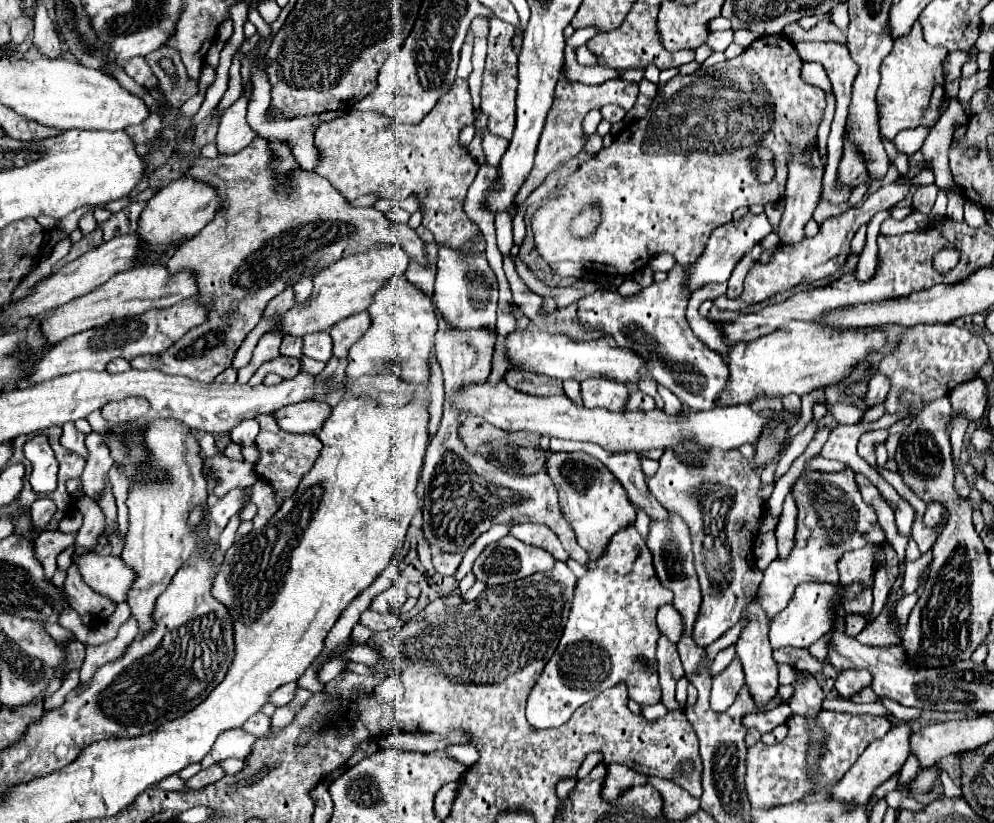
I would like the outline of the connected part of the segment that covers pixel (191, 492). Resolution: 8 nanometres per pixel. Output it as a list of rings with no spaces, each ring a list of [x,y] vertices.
[[[155,419],[146,424],[144,430],[146,446],[152,448],[152,466],[166,468],[168,480],[164,482],[132,482],[128,496],[128,532],[124,538],[122,558],[138,574],[130,590],[128,604],[132,616],[140,622],[140,634],[152,628],[152,608],[156,598],[166,590],[176,570],[196,552],[198,540],[210,540],[206,528],[192,530],[186,520],[194,506],[206,504],[208,482],[202,474],[204,460],[200,458],[200,444],[192,436],[190,428],[182,422],[168,419]]]

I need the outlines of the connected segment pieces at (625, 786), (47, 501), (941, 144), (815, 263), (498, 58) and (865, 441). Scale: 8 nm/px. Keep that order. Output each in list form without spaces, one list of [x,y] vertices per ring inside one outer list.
[[[610,764],[604,786],[602,786],[602,798],[606,802],[614,802],[632,786],[640,786],[646,782],[648,782],[648,778],[644,774],[634,772],[632,768],[626,768],[622,764]]]
[[[42,497],[36,500],[30,509],[34,526],[36,526],[36,528],[43,528],[52,519],[56,510],[56,505],[50,498]]]
[[[951,99],[944,116],[934,124],[928,138],[924,140],[922,154],[928,160],[928,166],[934,171],[935,184],[939,188],[954,188],[954,180],[949,168],[948,150],[952,144],[954,124],[964,124],[962,106],[956,99]]]
[[[906,182],[906,184],[888,184],[888,186],[880,186],[876,192],[872,192],[862,206],[858,208],[850,208],[838,216],[832,216],[828,220],[824,220],[820,224],[820,232],[814,236],[814,238],[804,238],[802,242],[798,244],[792,244],[792,246],[786,246],[786,244],[780,244],[778,252],[770,258],[770,262],[766,266],[756,266],[748,272],[746,280],[744,280],[744,290],[738,298],[728,298],[728,296],[722,296],[722,298],[716,298],[712,300],[712,304],[716,308],[722,308],[722,310],[746,310],[750,308],[752,304],[758,304],[758,302],[764,302],[766,298],[778,294],[778,292],[786,292],[788,288],[800,284],[800,282],[806,282],[806,280],[822,280],[830,274],[834,274],[836,270],[840,270],[840,266],[846,262],[848,254],[850,254],[850,242],[856,234],[856,230],[862,226],[862,224],[868,224],[868,220],[880,212],[880,210],[888,210],[892,206],[896,206],[900,200],[904,200],[904,196],[910,192],[912,188],[912,182]]]
[[[490,20],[490,34],[488,34],[488,56],[486,56],[486,68],[484,68],[484,82],[482,82],[482,112],[488,116],[487,127],[488,130],[496,135],[502,136],[502,138],[508,138],[512,136],[515,128],[516,119],[516,96],[518,86],[518,68],[516,68],[516,54],[512,50],[512,40],[514,36],[514,26],[508,24],[508,22],[502,22],[502,20]]]
[[[876,430],[876,432],[866,432],[860,436],[860,442],[858,442],[858,456],[864,458],[870,466],[876,464],[876,456],[874,456],[874,444],[878,442],[884,442],[888,436],[886,436],[886,430]]]

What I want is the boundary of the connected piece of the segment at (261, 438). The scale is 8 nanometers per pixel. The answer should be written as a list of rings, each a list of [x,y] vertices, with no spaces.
[[[258,414],[256,420],[260,422],[260,434],[256,436],[256,448],[260,450],[260,460],[256,464],[256,476],[270,484],[276,492],[276,500],[278,504],[282,504],[286,498],[294,496],[298,490],[300,480],[304,478],[304,474],[308,474],[314,468],[314,462],[318,460],[320,452],[322,452],[322,442],[318,440],[318,436],[298,436],[298,434],[290,434],[284,432],[274,414]]]

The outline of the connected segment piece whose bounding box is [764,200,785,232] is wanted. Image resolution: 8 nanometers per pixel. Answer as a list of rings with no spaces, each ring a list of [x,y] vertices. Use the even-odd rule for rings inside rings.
[[[780,200],[778,204],[766,204],[764,207],[764,212],[773,226],[773,232],[777,232],[784,211],[784,204],[784,200]]]

